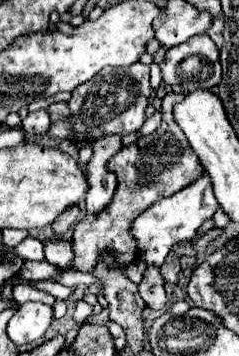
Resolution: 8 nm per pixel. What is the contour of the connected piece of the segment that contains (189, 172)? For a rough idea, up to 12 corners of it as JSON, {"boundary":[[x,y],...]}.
{"boundary":[[173,104],[161,126],[111,158],[117,192],[73,232],[73,270],[93,272],[101,250],[137,258],[131,222],[205,174]]}

